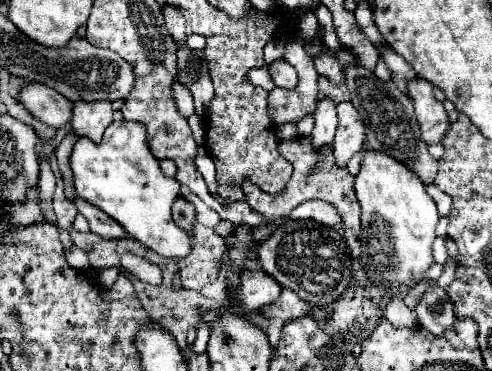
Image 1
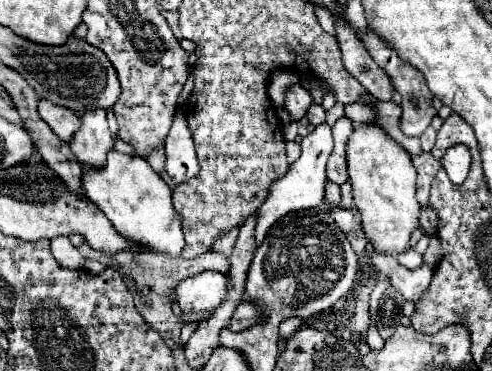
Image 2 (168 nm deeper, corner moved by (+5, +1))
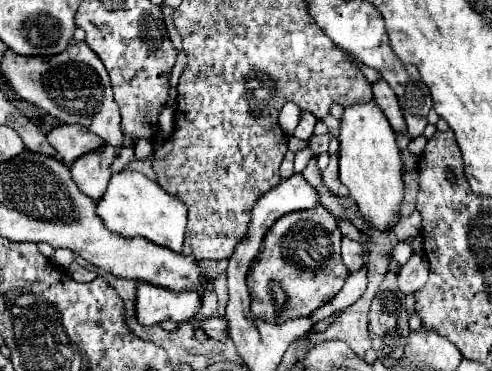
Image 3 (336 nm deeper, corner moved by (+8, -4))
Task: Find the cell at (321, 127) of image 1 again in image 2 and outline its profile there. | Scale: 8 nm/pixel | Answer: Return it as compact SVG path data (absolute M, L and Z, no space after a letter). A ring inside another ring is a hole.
M327 122L315 126L313 132L309 132L303 142L301 142L301 156L295 164L289 166L287 174L279 180L275 180L271 184L269 196L263 202L263 206L259 208L259 222L255 228L255 238L257 244L261 244L261 240L265 238L265 232L287 212L295 212L295 210L305 210L305 208L317 208L323 202L323 190L325 190L325 180L327 180L327 158L333 150L333 136L331 136L331 126Z

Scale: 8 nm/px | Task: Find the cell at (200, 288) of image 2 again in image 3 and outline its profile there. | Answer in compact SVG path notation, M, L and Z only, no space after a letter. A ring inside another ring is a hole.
M138 283L134 309L136 321L140 325L156 325L166 319L184 323L196 317L202 305L202 297L196 291L184 291L180 295L172 291L164 291L162 287L152 287L148 283Z

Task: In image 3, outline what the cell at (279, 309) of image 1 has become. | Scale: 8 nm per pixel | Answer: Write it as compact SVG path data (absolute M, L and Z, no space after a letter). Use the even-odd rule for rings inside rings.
M218 317L202 319L202 321L198 321L194 327L202 329L210 339L216 339L216 341L226 341L226 339L228 339L228 325L226 325L226 319L218 319Z

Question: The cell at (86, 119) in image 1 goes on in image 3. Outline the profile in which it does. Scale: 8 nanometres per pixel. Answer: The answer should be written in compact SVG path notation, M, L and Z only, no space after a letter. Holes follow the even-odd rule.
M106 145L100 153L88 153L76 159L74 165L70 165L72 179L76 181L78 189L88 195L92 201L100 201L112 173L122 171L122 167L132 161L134 157L134 145L126 147L112 147Z

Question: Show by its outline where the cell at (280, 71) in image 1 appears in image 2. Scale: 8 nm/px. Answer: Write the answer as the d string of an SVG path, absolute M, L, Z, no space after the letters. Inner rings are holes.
M293 84L287 88L285 108L293 116L293 120L301 120L305 116L305 110L309 108L309 104L311 104L311 94L307 94L307 90L303 90L301 84Z

